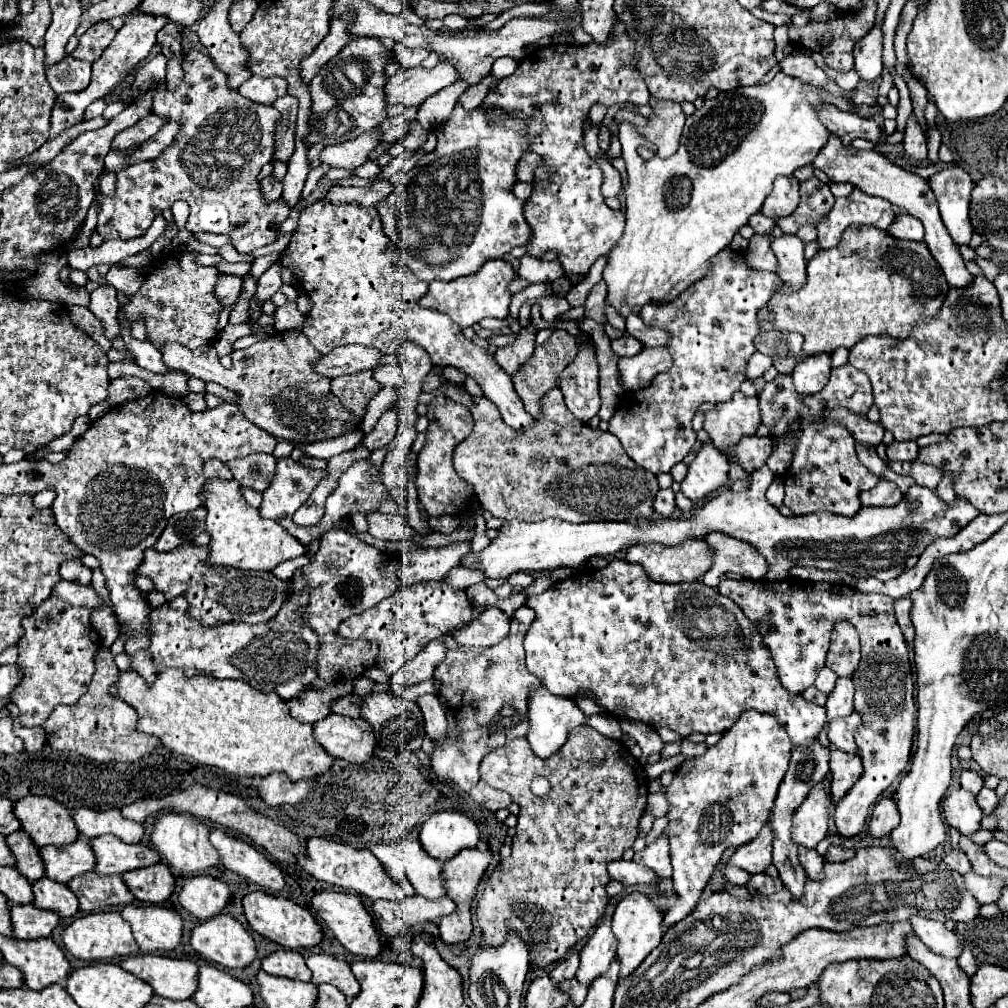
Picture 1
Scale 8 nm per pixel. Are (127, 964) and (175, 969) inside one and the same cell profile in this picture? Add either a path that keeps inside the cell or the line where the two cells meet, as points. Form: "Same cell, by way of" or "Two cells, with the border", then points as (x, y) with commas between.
Same cell, by way of (155, 966)

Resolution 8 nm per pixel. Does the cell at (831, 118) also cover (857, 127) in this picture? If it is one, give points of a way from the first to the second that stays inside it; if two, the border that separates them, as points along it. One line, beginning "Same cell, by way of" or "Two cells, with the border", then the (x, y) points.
Same cell, by way of (844, 121)

